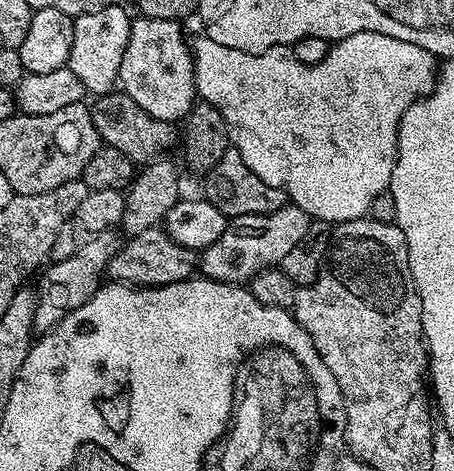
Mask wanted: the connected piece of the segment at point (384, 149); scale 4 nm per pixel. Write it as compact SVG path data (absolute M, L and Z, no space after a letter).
M358 32L354 36L346 36L342 41L337 42L335 44L329 45L328 47L328 55L320 61L318 64L302 64L302 60L298 60L295 56L293 56L291 49L287 46L275 46L274 48L270 48L266 52L262 52L261 54L247 54L246 52L238 52L234 48L222 48L222 44L214 44L214 40L210 40L206 36L200 36L200 39L197 42L194 42L194 61L196 63L196 92L197 95L203 101L209 102L210 104L217 107L220 110L222 116L228 122L228 125L231 127L233 131L238 135L245 134L246 137L249 138L252 142L260 142L260 150L265 154L268 158L280 158L280 167L277 168L275 177L279 179L282 183L285 190L288 192L288 197L290 199L291 205L297 206L298 208L302 208L306 213L308 213L309 219L318 221L320 224L328 224L324 222L332 222L331 224L339 224L341 222L349 222L350 220L354 220L355 218L363 218L365 215L369 213L368 210L372 205L376 202L376 197L379 196L380 193L387 191L389 187L392 185L392 173L394 172L394 164L396 163L396 153L398 152L398 128L400 127L400 121L402 120L402 116L406 112L406 108L410 108L414 103L419 102L421 98L428 97L431 94L433 88L436 87L436 79L438 77L438 59L436 55L430 53L426 48L418 48L418 44L410 44L406 40L398 40L397 38L391 38L390 36L382 36L378 32Z

